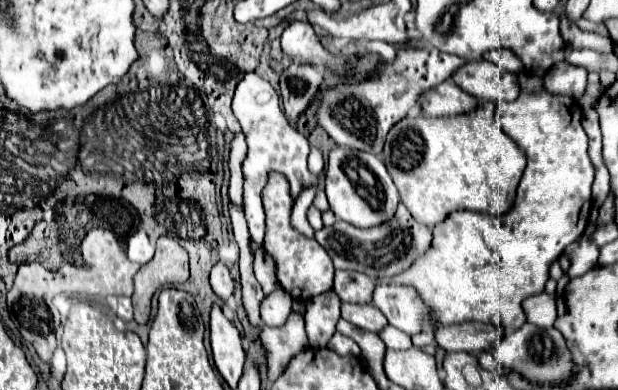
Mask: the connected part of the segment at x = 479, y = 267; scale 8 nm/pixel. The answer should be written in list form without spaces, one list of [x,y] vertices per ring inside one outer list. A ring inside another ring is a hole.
[[[541,91],[521,93],[515,101],[499,103],[497,115],[503,131],[519,145],[527,157],[527,167],[517,187],[517,197],[511,211],[501,217],[489,217],[477,211],[453,211],[433,227],[433,245],[423,255],[419,255],[411,267],[395,277],[379,279],[381,283],[415,287],[421,301],[427,303],[429,315],[439,325],[475,321],[499,323],[505,331],[519,329],[525,323],[521,301],[543,291],[553,261],[557,261],[565,247],[583,235],[589,221],[595,165],[587,155],[587,135],[581,127],[581,107],[575,107],[571,97],[555,97],[547,91]]]

